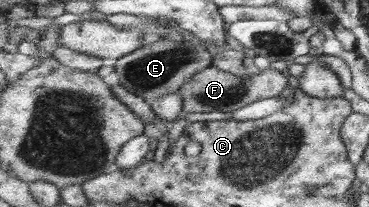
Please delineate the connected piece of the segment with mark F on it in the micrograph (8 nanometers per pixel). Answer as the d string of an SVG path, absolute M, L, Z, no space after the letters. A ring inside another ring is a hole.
M211 65L207 69L203 69L203 71L191 75L191 79L184 86L181 86L178 92L184 97L185 112L209 113L209 111L225 111L225 113L232 113L250 103L261 101L261 99L278 97L285 91L287 86L289 86L287 75L273 68L241 78Z

